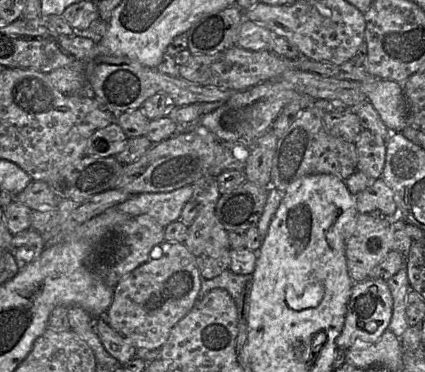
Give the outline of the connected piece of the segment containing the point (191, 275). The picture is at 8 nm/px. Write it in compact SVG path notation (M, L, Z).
M164 241L154 248L151 259L124 277L114 288L114 297L104 317L110 327L131 342L137 349L159 350L167 341L172 328L184 318L200 297L202 277L195 257L184 243Z

